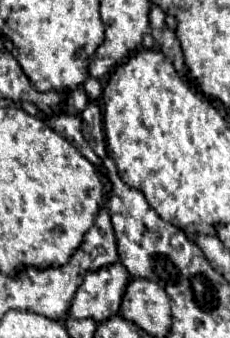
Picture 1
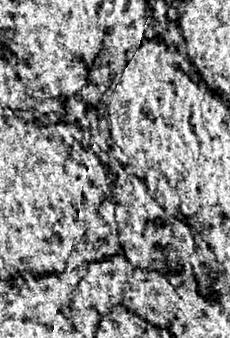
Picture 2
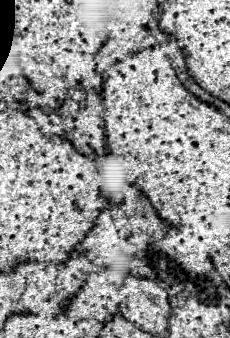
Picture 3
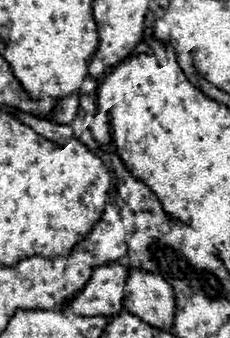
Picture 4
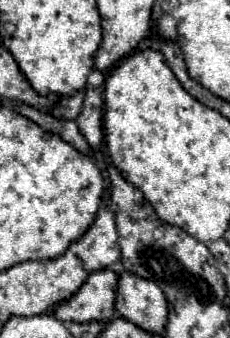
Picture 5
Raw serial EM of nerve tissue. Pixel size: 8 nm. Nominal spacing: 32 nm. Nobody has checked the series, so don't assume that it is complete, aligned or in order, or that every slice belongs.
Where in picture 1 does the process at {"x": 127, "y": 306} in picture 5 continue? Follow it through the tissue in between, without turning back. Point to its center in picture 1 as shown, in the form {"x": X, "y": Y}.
{"x": 145, "y": 304}

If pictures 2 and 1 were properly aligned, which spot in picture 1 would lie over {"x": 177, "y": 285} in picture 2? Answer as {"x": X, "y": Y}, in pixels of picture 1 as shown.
{"x": 175, "y": 294}

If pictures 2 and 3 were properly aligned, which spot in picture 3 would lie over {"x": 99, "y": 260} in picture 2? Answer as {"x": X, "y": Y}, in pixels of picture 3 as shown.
{"x": 97, "y": 269}

